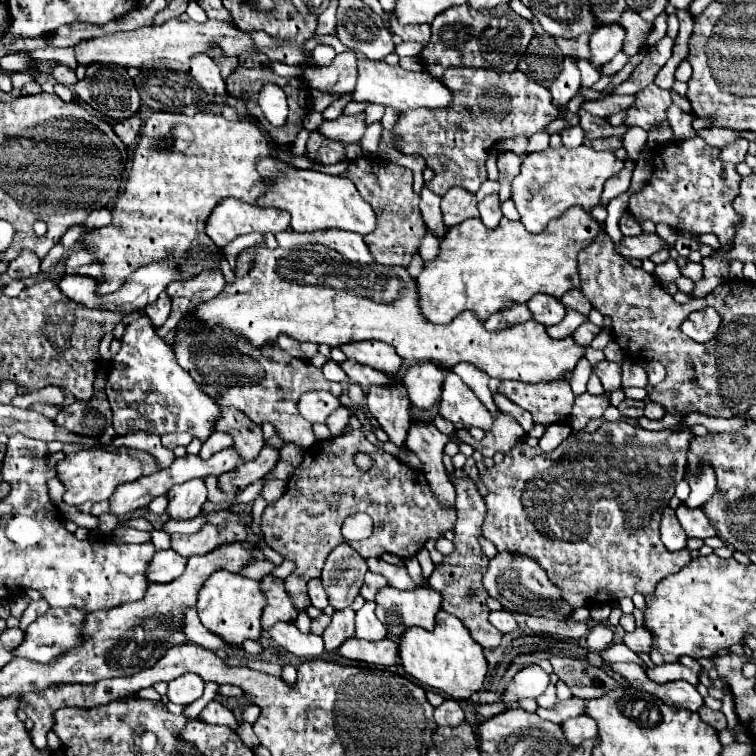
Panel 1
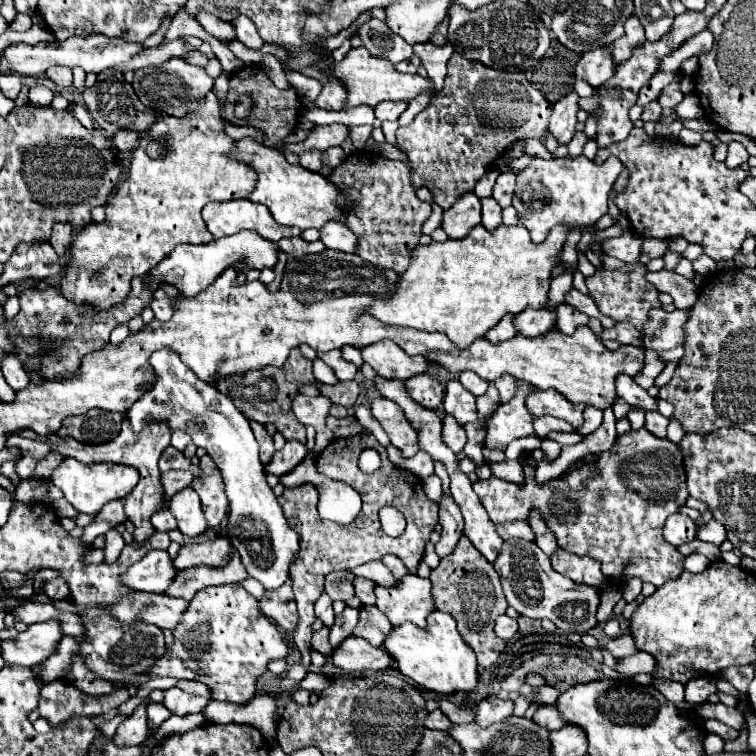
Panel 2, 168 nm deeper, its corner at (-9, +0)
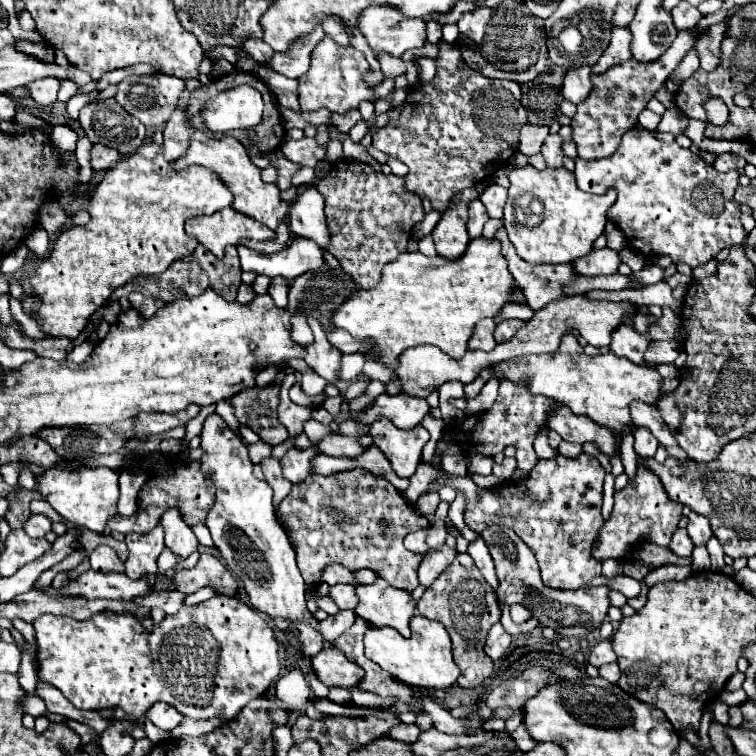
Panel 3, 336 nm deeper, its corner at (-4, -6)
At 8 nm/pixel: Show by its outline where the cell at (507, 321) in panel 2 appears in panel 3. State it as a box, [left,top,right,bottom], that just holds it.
[469,319,497,351]

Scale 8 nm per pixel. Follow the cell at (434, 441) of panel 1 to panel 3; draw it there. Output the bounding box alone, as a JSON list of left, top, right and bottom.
[417,545,457,587]

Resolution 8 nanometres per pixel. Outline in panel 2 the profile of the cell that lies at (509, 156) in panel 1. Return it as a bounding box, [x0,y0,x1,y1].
[492,171,516,207]

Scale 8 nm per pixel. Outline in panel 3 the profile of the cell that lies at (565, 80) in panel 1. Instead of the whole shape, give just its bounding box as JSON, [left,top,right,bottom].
[541,133,565,167]

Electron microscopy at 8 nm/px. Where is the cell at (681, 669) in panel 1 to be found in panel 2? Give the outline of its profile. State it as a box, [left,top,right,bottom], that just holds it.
[616,653,656,677]

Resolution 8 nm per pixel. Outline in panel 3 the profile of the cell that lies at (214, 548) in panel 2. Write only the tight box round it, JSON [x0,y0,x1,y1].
[173,553,239,595]

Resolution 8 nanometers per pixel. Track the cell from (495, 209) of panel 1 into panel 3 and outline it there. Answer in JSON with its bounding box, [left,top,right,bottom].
[467,199,489,239]

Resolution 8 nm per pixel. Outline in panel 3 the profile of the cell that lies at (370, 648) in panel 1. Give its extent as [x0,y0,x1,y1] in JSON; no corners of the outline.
[313,647,365,687]

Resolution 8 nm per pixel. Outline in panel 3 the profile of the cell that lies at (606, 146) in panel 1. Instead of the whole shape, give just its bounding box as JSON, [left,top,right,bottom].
[575,127,747,267]

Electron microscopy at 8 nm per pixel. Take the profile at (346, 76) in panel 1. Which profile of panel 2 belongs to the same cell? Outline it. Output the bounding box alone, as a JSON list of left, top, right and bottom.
[316,79,346,109]

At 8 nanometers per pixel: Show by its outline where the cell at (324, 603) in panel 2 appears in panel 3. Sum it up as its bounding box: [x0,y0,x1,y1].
[295,621,323,657]

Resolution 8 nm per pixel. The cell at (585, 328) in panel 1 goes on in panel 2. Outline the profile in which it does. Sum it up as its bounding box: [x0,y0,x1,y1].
[602,323,642,347]

